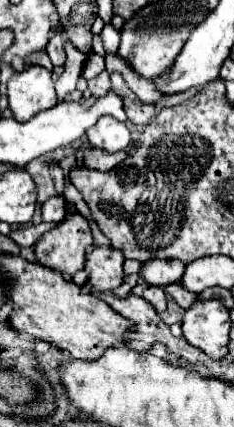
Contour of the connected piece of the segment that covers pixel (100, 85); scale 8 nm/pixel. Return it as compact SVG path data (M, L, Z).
M103 71L101 75L97 75L95 79L89 81L91 95L107 95L109 87L111 87L111 83L109 83L109 73L107 71Z

